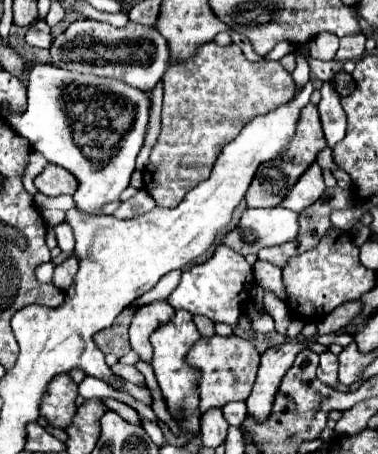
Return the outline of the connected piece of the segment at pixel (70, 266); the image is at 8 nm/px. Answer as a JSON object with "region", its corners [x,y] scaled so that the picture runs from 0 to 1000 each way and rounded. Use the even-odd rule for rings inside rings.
{"region":[[[180,566],[169,579],[148,584],[143,593],[143,628],[185,628],[196,615],[196,601],[206,597],[206,566]]]}

